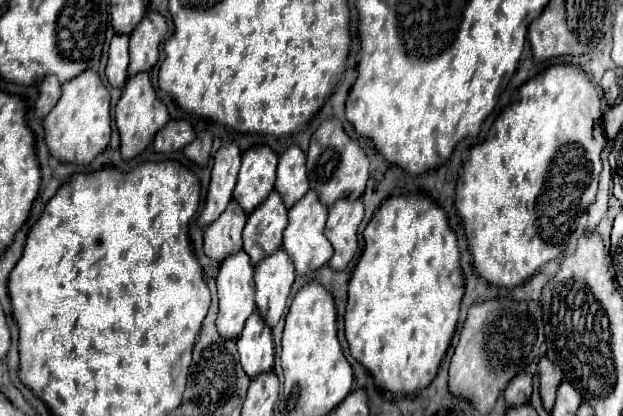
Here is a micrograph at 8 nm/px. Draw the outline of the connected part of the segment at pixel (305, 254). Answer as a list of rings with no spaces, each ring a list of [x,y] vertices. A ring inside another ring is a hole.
[[[309,190],[293,208],[289,208],[287,216],[289,216],[289,224],[287,224],[285,234],[283,234],[283,248],[289,254],[289,260],[293,262],[297,274],[301,274],[301,276],[313,274],[323,264],[327,264],[329,258],[333,256],[333,246],[325,238],[327,208],[319,202],[317,194],[313,190]]]

